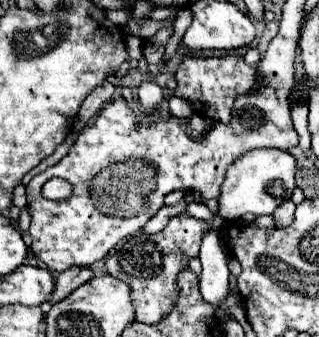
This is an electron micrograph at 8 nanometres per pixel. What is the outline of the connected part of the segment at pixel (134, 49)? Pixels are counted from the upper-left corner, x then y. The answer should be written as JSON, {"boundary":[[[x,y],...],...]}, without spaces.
{"boundary":[[[137,36],[126,38],[126,50],[131,59],[139,60],[143,56],[143,41]]]}

